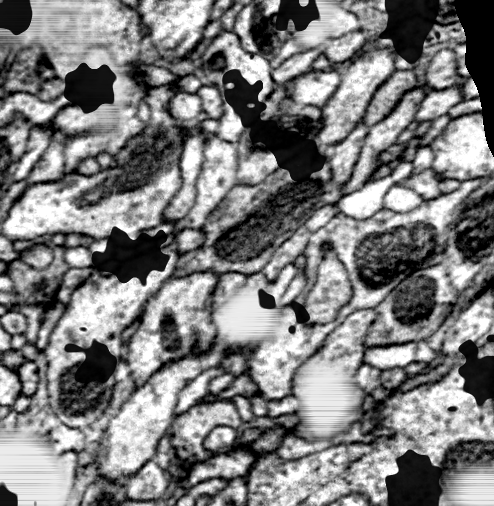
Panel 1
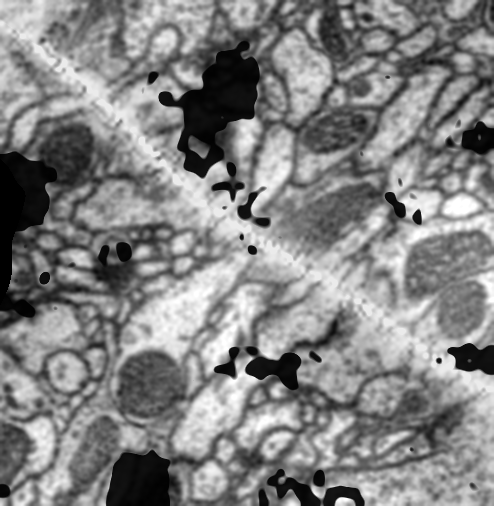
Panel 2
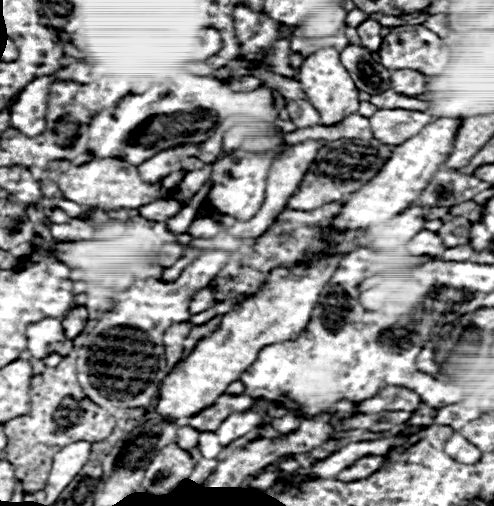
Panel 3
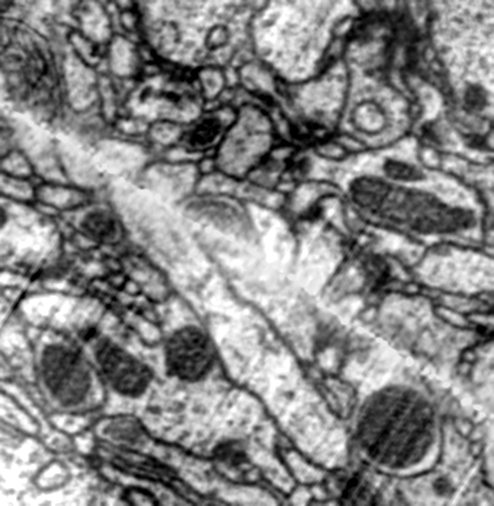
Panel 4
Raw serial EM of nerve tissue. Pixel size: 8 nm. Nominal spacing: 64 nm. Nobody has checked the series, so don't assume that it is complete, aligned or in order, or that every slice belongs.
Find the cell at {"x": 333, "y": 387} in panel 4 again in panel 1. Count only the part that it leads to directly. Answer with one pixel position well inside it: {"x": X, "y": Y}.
{"x": 124, "y": 387}

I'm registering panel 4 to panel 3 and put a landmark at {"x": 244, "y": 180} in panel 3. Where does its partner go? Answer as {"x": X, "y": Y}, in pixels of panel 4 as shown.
{"x": 315, "y": 248}

